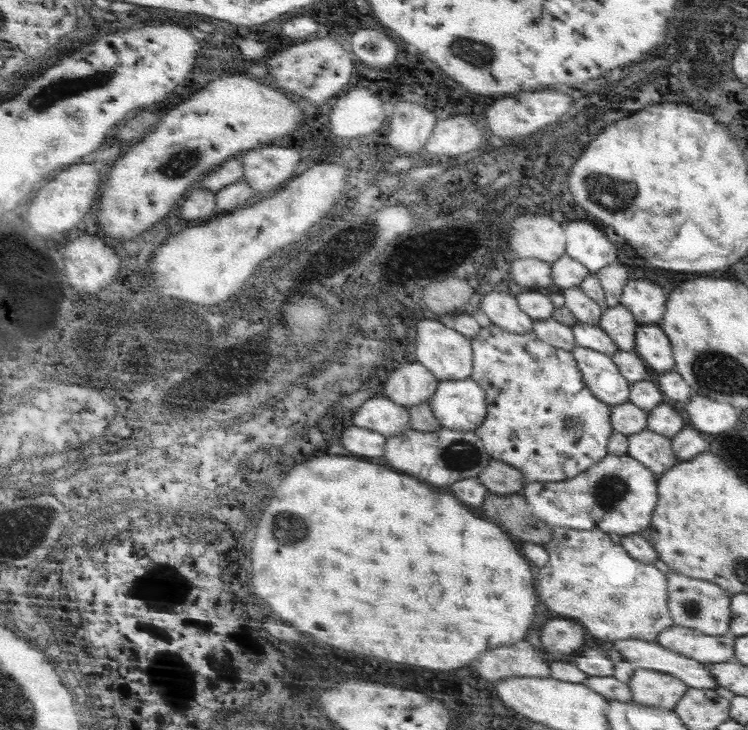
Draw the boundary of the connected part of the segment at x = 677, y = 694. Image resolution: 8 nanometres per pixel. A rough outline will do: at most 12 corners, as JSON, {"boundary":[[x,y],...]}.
{"boundary":[[633,668],[631,702],[671,712],[689,690],[675,676]]}

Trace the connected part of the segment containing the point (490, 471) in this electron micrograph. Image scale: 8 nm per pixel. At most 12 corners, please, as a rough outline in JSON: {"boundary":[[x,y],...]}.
{"boundary":[[501,460],[477,476],[491,494],[521,494],[525,476]]}

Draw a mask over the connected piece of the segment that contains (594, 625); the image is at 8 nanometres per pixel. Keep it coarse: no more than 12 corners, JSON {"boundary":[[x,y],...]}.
{"boundary":[[551,528],[537,590],[593,638],[655,642],[667,584],[607,532]]}

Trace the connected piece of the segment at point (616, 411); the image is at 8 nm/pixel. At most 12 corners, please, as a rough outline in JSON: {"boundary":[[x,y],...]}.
{"boundary":[[623,402],[609,406],[613,432],[623,436],[647,428],[647,412]]}

